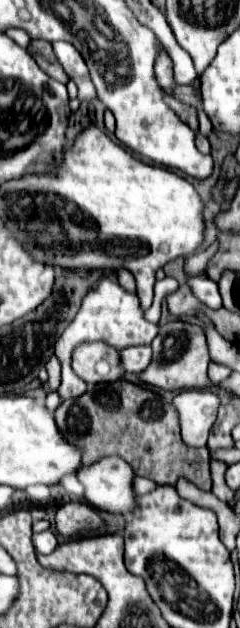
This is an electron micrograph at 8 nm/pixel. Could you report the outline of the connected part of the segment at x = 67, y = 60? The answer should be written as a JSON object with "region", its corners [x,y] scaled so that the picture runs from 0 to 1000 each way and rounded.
{"region":[[[225,67],[217,73],[225,73],[225,86],[233,86],[242,99],[258,102],[267,115],[292,121],[292,127],[317,131],[325,156],[333,159],[392,156],[400,143],[392,143],[392,134],[367,121],[367,108],[358,108],[358,99],[342,96],[333,83],[283,67]]]}

